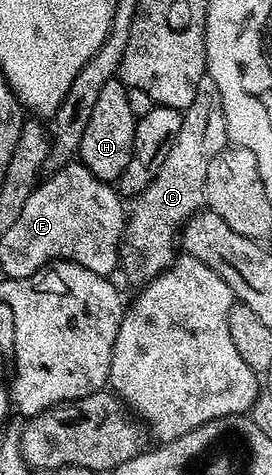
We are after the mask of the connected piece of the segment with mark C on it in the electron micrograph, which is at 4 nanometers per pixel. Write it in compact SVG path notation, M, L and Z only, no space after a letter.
M209 76L202 78L196 92L196 100L188 104L182 116L180 132L176 136L176 144L172 144L172 152L164 160L160 172L156 172L156 180L144 188L144 192L135 194L128 206L126 229L122 232L122 244L118 247L121 273L126 273L130 282L145 284L160 276L174 262L180 250L180 235L183 227L198 211L207 205L205 184L211 161L228 146L228 124L224 116L224 100L220 96L220 88Z

